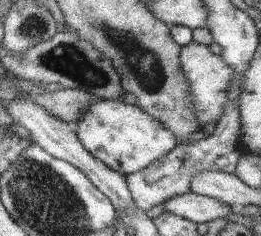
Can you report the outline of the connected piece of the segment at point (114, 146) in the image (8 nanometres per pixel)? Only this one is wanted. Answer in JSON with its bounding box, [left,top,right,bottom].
[74,99,178,176]

